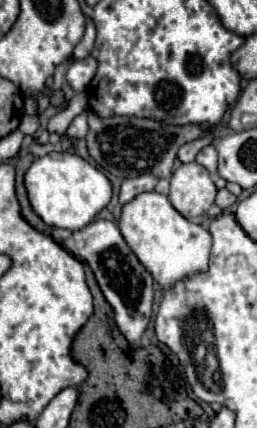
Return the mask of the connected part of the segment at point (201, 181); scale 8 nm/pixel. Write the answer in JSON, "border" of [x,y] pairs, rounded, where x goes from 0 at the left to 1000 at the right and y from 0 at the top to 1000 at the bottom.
{"border":[[[712,381],[665,409],[665,479],[720,507],[767,512],[829,479],[844,442],[821,404],[774,381]]]}

